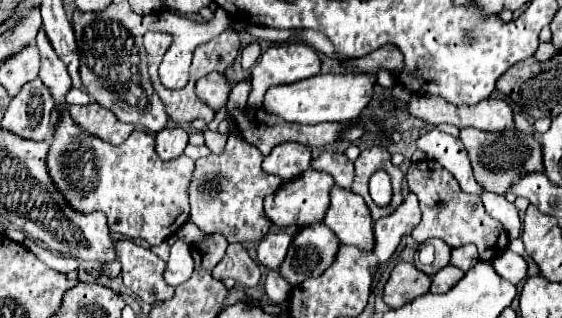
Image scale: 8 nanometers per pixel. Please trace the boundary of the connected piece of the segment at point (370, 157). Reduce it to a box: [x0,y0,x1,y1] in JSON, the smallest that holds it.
[352,146,404,222]

